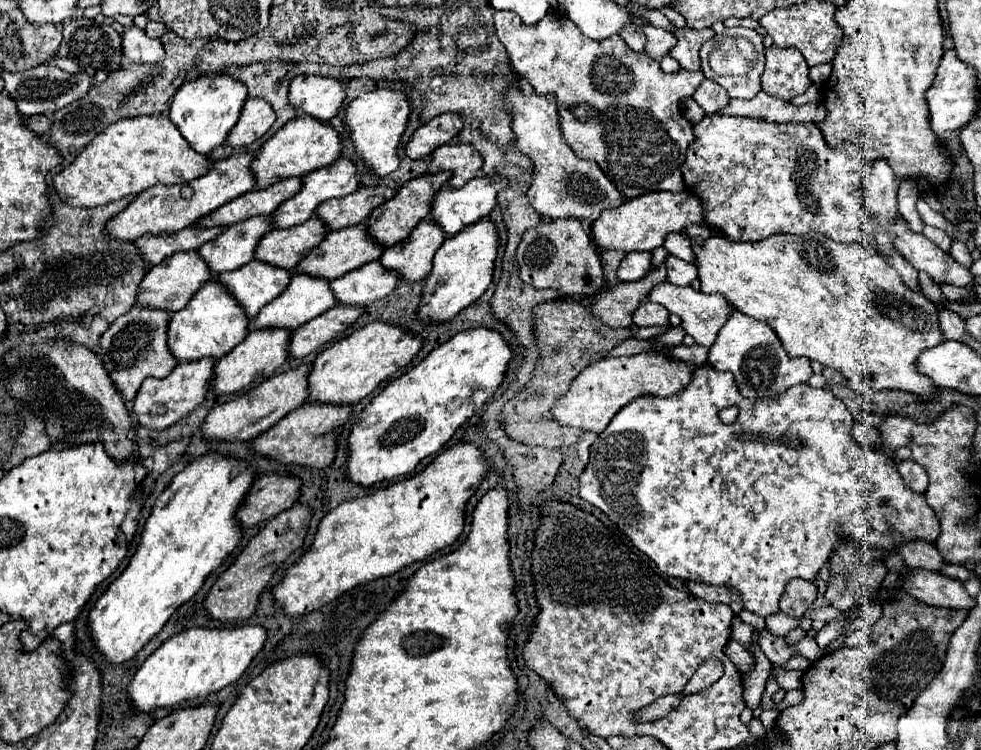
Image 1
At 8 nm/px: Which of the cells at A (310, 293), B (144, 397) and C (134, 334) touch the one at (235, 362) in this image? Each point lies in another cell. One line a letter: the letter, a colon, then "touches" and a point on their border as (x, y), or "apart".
A: touches (272, 326)
B: touches (213, 375)
C: apart

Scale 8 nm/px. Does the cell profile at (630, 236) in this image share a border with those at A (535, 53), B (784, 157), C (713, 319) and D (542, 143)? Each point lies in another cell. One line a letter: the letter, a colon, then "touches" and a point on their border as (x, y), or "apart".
A: touches (657, 190)
B: touches (701, 199)
C: apart
D: touches (608, 208)

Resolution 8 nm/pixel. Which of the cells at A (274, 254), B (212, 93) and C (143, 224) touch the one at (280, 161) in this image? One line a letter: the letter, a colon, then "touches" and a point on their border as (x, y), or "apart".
A: apart
B: apart
C: touches (252, 171)

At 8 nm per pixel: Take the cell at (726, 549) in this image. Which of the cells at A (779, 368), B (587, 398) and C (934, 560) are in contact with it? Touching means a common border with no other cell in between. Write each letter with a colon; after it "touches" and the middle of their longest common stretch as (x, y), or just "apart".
A: touches (740, 391)
B: touches (650, 395)
C: touches (915, 540)

